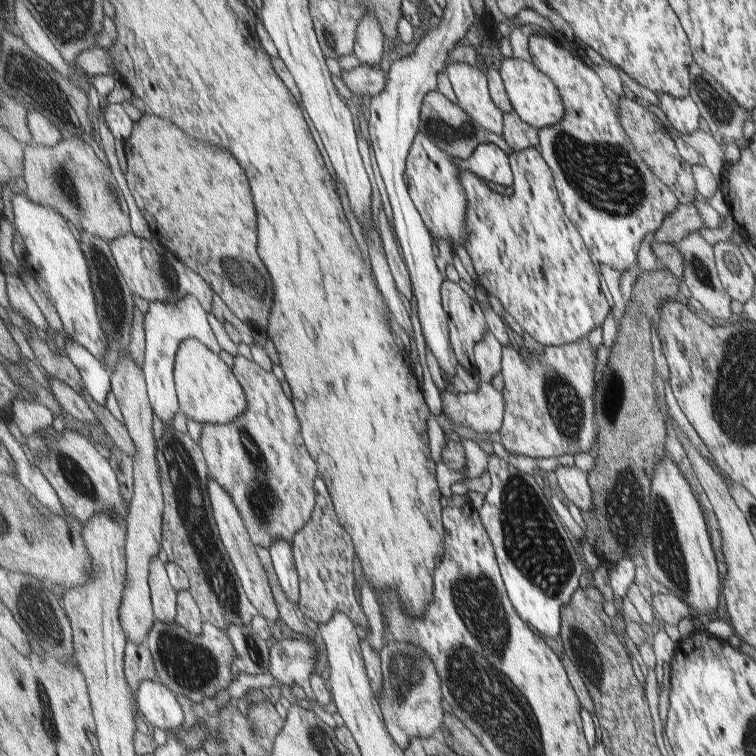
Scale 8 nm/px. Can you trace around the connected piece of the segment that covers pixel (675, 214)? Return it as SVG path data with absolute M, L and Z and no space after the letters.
M679 203L678 207L667 215L663 226L659 227L659 232L655 232L654 242L677 245L679 240L690 232L705 227L693 204Z

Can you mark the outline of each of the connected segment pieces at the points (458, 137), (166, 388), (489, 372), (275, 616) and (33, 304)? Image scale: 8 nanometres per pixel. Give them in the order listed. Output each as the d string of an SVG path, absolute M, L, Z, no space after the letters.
M439 91L429 92L429 94L423 96L421 110L419 111L419 120L421 122L420 131L439 147L440 150L447 152L453 158L467 160L473 154L473 150L477 148L478 144L489 143L498 146L507 155L512 153L511 148L507 146L502 136L495 136L495 134L491 134L491 132L487 132L487 130L476 126L471 122L466 112L463 112L458 105L452 104Z
M191 295L171 300L171 302L152 302L149 304L148 313L145 315L146 355L144 360L144 375L147 388L156 416L165 425L170 425L175 414L180 411L180 400L175 382L175 360L181 342L189 338L201 340L215 354L221 352L221 346L215 338L215 332L207 320L207 310L203 308L200 300Z
M488 330L473 346L472 360L474 372L481 383L490 383L491 378L501 370L501 345Z
M210 477L208 482L209 488L209 498L212 502L212 507L214 510L214 516L216 518L217 526L220 530L221 538L224 542L225 548L233 561L235 570L239 576L239 580L249 597L249 600L253 602L255 608L259 610L260 615L262 615L266 620L275 622L280 618L280 610L278 609L278 604L276 602L276 591L273 590L269 574L259 558L259 552L257 552L257 544L255 544L247 526L239 512L233 498L223 490L223 486L215 480L215 478Z
M6 275L6 279L12 310L20 317L23 316L23 318L29 320L35 328L44 331L49 330L49 322L47 322L45 314L41 312L38 302L28 287L23 284L23 280L21 280L19 275Z

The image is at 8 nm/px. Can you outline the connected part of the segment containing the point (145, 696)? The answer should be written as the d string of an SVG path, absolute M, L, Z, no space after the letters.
M161 679L143 680L136 700L140 716L150 728L168 733L184 726L185 714L178 696L163 686Z

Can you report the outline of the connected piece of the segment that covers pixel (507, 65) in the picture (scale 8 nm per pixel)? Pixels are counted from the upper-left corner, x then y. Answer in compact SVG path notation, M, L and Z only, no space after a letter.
M504 58L496 65L500 74L509 104L521 122L525 122L534 129L553 127L565 114L561 93L553 81L533 62Z

